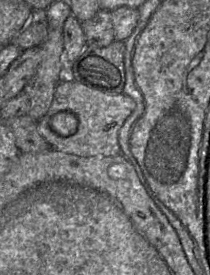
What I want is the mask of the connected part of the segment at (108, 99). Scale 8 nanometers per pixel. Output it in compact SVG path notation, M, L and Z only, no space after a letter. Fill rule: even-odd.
M61 80L56 86L47 115L38 121L38 132L50 148L63 153L80 157L117 156L121 154L119 130L134 110L134 100L124 94L107 94L74 80ZM61 111L71 112L78 119L78 129L70 137L62 137L51 129L50 118Z

